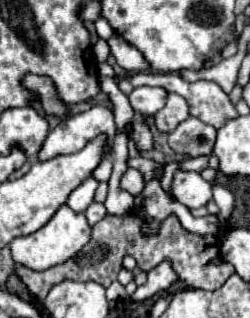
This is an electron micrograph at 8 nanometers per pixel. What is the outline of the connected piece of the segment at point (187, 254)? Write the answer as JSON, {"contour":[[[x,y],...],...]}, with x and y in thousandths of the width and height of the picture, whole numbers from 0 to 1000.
{"contour":[[[520,660],[496,679],[424,679],[408,686],[376,717],[368,717],[368,755],[320,786],[320,799],[304,799],[304,811],[280,811],[256,830],[232,830],[216,843],[192,843],[176,855],[144,855],[96,836],[64,843],[64,862],[88,874],[88,887],[112,899],[112,912],[152,937],[176,943],[192,912],[248,887],[248,881],[376,881],[400,887],[408,899],[440,899],[472,855],[488,849],[488,811],[496,805],[544,805],[552,843],[592,855],[608,849],[624,830],[640,830],[664,805],[688,818],[696,849],[712,862],[712,874],[728,887],[744,887],[760,906],[808,906],[808,912],[864,912],[880,906],[936,855],[936,836],[912,824],[888,830],[840,830],[872,799],[880,799],[880,774],[888,755],[864,742],[792,742],[768,736],[752,723],[728,717],[720,692],[680,673],[632,717],[632,736],[576,736],[568,730],[568,673],[552,660]]]}

